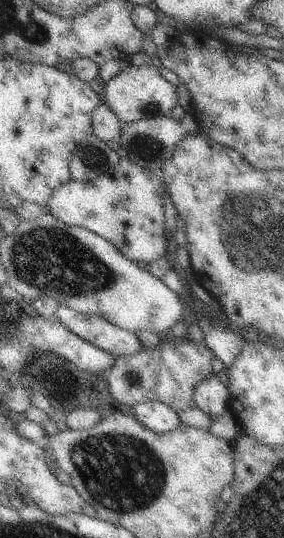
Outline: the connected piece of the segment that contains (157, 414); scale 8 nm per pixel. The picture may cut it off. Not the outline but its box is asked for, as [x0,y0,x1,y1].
[131,400,182,434]

